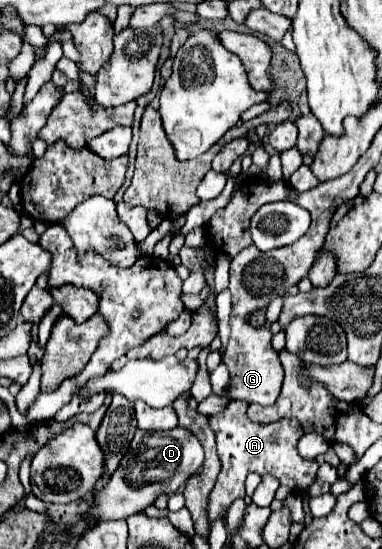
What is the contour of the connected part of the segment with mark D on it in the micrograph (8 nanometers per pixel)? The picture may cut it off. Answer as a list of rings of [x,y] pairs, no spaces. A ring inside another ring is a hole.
[[[182,427],[160,431],[160,433],[144,433],[138,431],[120,461],[120,467],[114,475],[100,487],[92,497],[92,519],[94,521],[110,521],[110,519],[124,519],[138,511],[144,511],[148,505],[156,501],[158,495],[172,495],[180,491],[188,477],[204,461],[204,449],[200,441]]]

